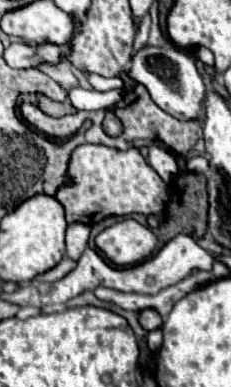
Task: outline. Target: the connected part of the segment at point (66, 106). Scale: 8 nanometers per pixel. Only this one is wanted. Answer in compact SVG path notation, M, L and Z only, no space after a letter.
M39 96L39 104L37 104L43 112L47 112L49 116L67 116L67 114L75 114L75 106L71 102L55 102L47 96Z

